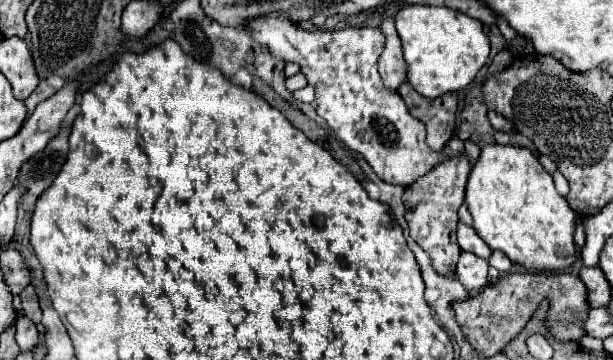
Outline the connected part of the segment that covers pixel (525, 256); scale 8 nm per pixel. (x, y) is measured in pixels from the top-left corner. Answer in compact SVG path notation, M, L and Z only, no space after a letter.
M486 145L480 153L478 163L474 165L468 185L466 185L466 203L474 219L474 229L494 251L502 251L512 263L522 265L524 269L534 271L562 271L574 265L578 259L578 249L574 243L576 213L570 209L568 201L556 191L552 175L544 171L538 159L530 149L514 145Z

